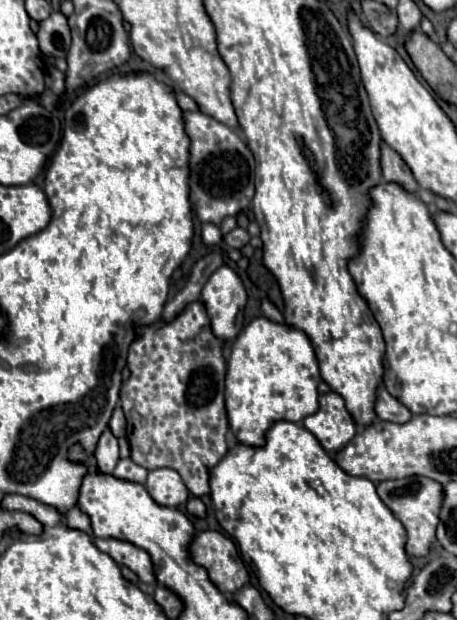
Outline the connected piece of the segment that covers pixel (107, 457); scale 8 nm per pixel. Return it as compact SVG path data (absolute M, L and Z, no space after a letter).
M107 428L99 440L99 446L95 450L95 466L101 474L111 474L115 464L119 460L119 446L117 446L117 438L111 434L111 430Z

